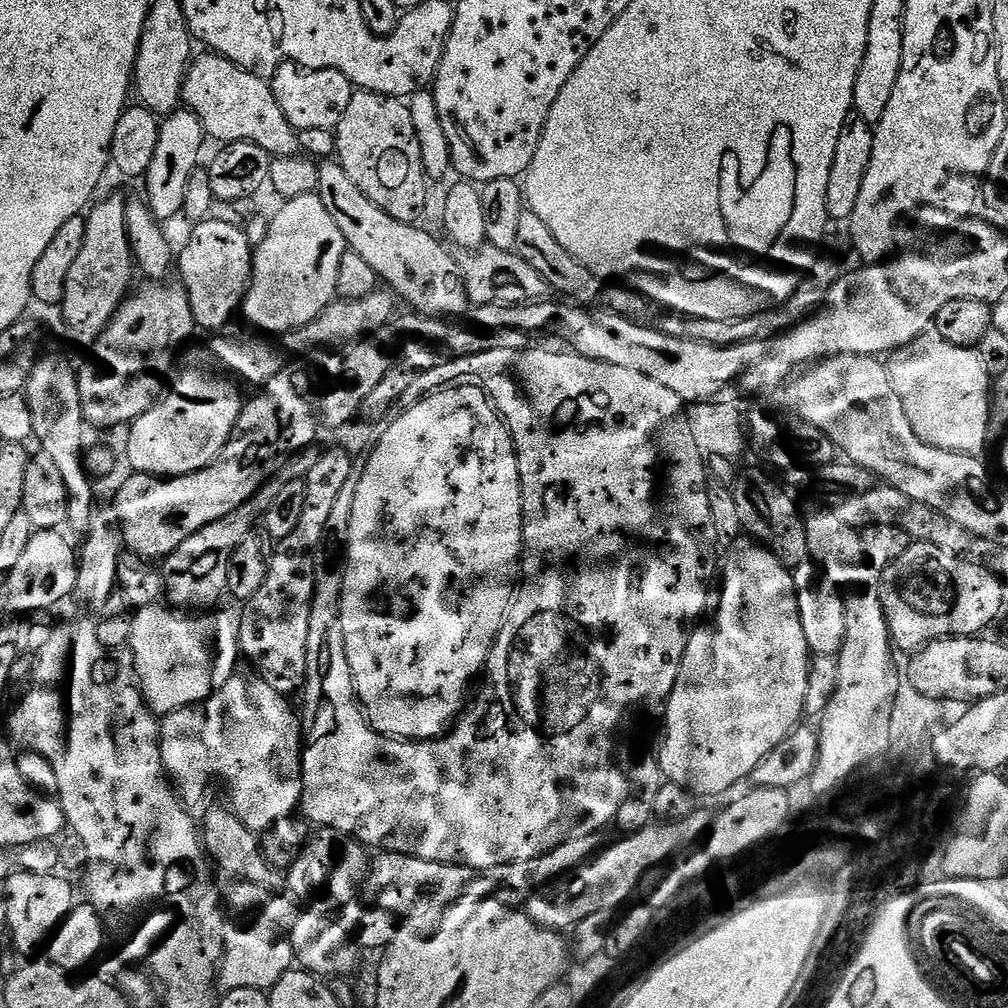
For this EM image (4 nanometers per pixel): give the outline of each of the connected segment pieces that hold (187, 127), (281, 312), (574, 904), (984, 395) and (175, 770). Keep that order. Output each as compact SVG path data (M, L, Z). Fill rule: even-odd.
M181 106L163 117L158 134L158 150L154 150L154 160L146 173L146 199L157 220L167 222L183 213L186 182L190 182L190 174L201 163L200 151L204 148L204 140L204 124L191 108Z
M319 196L286 200L278 216L269 219L265 240L255 245L242 316L244 312L245 318L264 334L286 334L314 322L337 295L338 262L342 262L345 250L342 230L338 230Z
M697 810L690 818L682 818L676 824L651 822L644 829L627 833L617 844L596 853L587 864L560 876L547 888L531 893L526 900L526 911L535 924L553 930L571 930L582 918L590 914L612 912L619 904L627 905L632 895L637 895L644 877L659 869L679 848L692 844L711 828L714 816L710 811Z
M929 330L905 348L891 353L887 357L886 367L894 390L898 390L898 398L902 398L902 406L906 406L906 418L910 418L914 434L918 434L922 442L947 452L964 452L968 456L980 456L983 453L983 448L988 444L988 419L994 380L986 374L986 366L982 366L982 358L978 358L975 348L959 348L954 346L954 342L946 342L942 334Z
M241 671L239 674L231 676L226 682L226 686L222 686L213 696L206 698L201 704L191 704L177 712L171 712L168 716L163 717L160 726L160 749L162 750L162 758L164 769L168 772L168 778L172 782L173 788L176 789L177 796L184 801L184 807L189 810L196 810L196 807L204 800L204 795L208 792L208 783L217 776L222 783L228 787L228 794L232 798L230 808L236 813L238 819L242 821L250 831L263 834L270 830L270 826L274 826L274 822L282 822L282 818L293 815L300 807L300 799L302 798L302 720L292 709L293 701L287 696L278 694L278 690L266 683L262 677L253 674L251 671Z

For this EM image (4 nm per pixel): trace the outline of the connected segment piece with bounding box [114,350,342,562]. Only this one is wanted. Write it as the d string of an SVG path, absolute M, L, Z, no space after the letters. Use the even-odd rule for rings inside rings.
M316 350L311 353L312 365L285 363L270 382L259 389L252 401L245 403L240 410L240 417L234 426L231 438L218 454L216 461L197 472L185 476L161 478L143 474L129 475L129 480L116 492L115 523L120 529L122 544L131 555L149 562L160 562L168 557L186 538L198 534L206 526L226 518L230 510L238 510L242 502L256 495L256 491L294 456L300 455L305 448L311 448L316 441L316 420L318 424L318 404L312 401L312 376L319 372L340 372L342 360L338 355L331 356L331 351Z

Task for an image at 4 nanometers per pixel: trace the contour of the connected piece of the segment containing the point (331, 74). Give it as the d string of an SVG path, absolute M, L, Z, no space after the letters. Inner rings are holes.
M285 62L270 78L274 98L278 98L278 106L282 106L282 114L297 130L335 129L337 122L346 114L346 106L350 106L350 98L354 86L342 74L333 68L314 70L302 68L298 64Z

